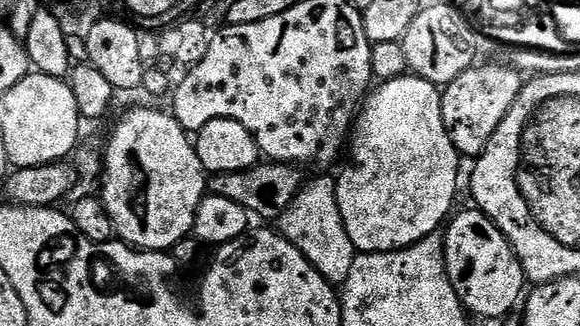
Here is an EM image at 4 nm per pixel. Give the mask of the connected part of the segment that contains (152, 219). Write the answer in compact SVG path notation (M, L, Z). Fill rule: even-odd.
M131 109L116 123L115 130L109 133L109 136L106 138L106 160L103 163L102 183L103 193L101 192L101 200L109 211L109 217L115 228L118 240L126 241L128 245L138 247L144 251L150 251L150 249L170 251L182 237L188 236L194 230L197 207L203 202L203 198L209 189L209 174L203 168L201 159L197 155L194 140L189 136L187 130L181 127L181 123L174 115L170 112L162 113L159 109Z

